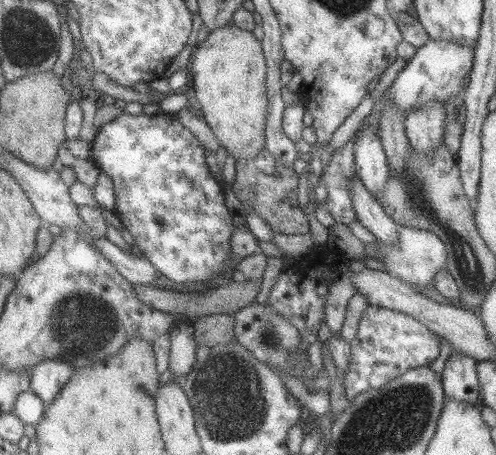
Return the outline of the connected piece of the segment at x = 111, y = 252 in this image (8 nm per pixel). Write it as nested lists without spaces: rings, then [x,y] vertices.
[[[95,238],[94,246],[96,250],[113,266],[116,272],[131,285],[141,284],[154,287],[158,280],[156,268],[153,267],[149,260],[137,258],[133,254],[125,254],[121,248],[111,244],[106,238]]]

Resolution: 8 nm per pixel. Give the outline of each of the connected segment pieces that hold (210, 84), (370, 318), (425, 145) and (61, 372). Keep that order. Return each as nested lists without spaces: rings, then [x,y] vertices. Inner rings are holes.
[[[225,25],[209,31],[189,58],[189,88],[193,91],[204,121],[235,160],[255,160],[257,151],[265,144],[265,115],[267,115],[266,62],[261,43],[251,31],[235,25]]]
[[[367,305],[357,325],[355,337],[349,342],[349,370],[357,370],[357,372],[349,374],[351,384],[347,384],[347,378],[344,378],[345,388],[351,386],[351,390],[344,389],[346,400],[351,402],[355,395],[367,391],[355,390],[353,386],[357,384],[361,386],[367,384],[369,389],[377,389],[391,379],[401,376],[407,370],[429,367],[439,355],[439,338],[438,334],[407,314],[380,306]]]
[[[429,101],[405,114],[404,131],[410,149],[429,155],[443,143],[446,111],[441,101]]]
[[[45,360],[31,367],[29,372],[30,390],[47,407],[57,395],[57,391],[65,385],[73,373],[73,367],[69,362]]]

